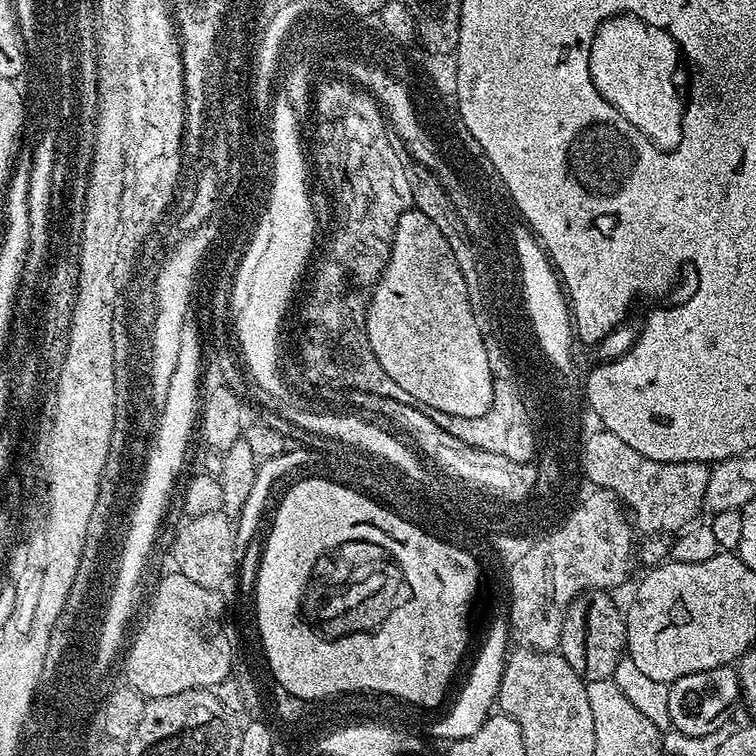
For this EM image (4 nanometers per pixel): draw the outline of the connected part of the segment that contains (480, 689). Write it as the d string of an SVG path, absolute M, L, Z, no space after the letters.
M500 615L495 619L493 629L482 638L482 646L453 708L431 726L430 732L434 737L444 738L446 742L461 740L464 737L470 737L471 734L476 734L485 724L499 699L502 674L510 651L509 645L506 646L506 644L509 642L510 633L507 617Z

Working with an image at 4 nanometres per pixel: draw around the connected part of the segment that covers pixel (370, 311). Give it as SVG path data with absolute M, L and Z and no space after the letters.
M409 210L400 215L392 251L372 289L366 315L368 345L382 362L382 370L417 405L463 418L478 418L491 409L494 388L488 377L488 360L484 360L476 324L464 308L459 264L438 226L428 224L424 213Z

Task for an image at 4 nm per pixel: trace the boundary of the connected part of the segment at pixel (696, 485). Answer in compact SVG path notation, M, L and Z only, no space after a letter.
M611 432L587 448L585 464L593 480L607 484L610 491L628 504L635 527L644 534L675 534L691 525L705 507L704 499L712 477L709 465L698 462L654 462L633 450Z

